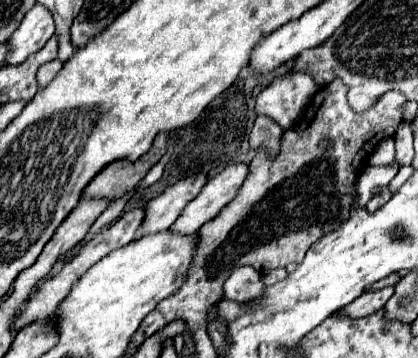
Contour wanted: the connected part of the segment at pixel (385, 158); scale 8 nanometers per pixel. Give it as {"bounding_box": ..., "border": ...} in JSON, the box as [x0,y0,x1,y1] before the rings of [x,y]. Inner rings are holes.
{"bounding_box":[368,140,396,166],"border":[[[382,140],[376,146],[376,150],[374,150],[374,154],[370,156],[368,162],[374,164],[374,166],[390,166],[390,164],[394,164],[394,158],[396,158],[394,144],[388,144],[388,140]]]}

